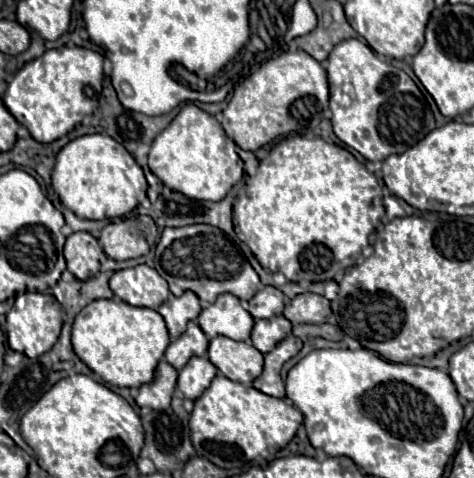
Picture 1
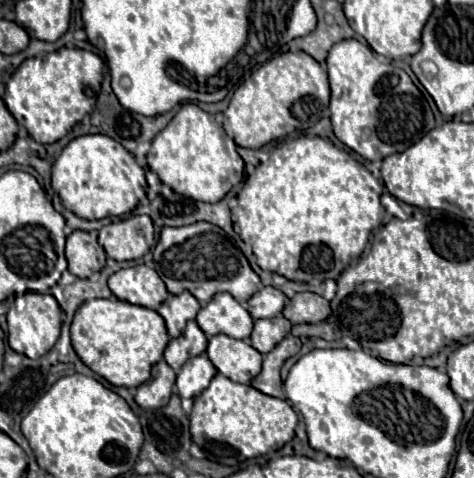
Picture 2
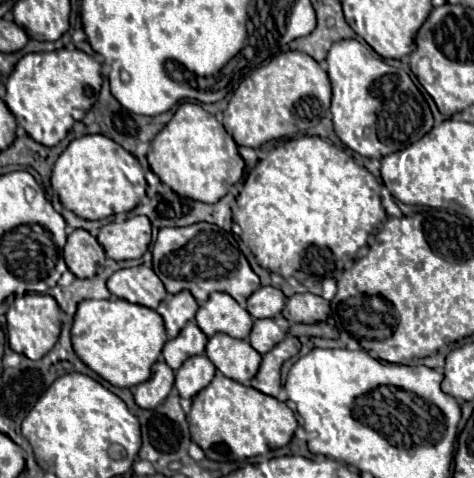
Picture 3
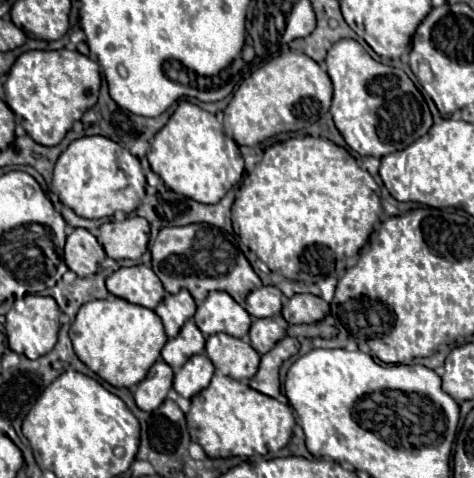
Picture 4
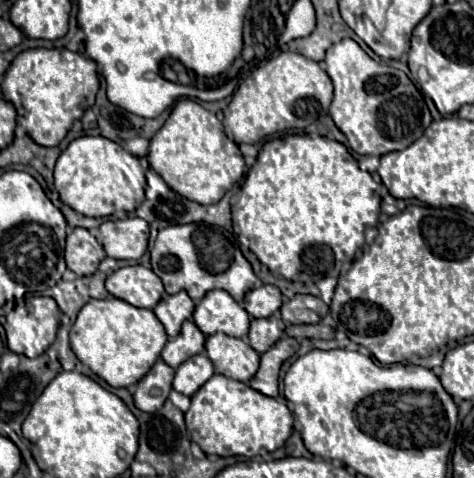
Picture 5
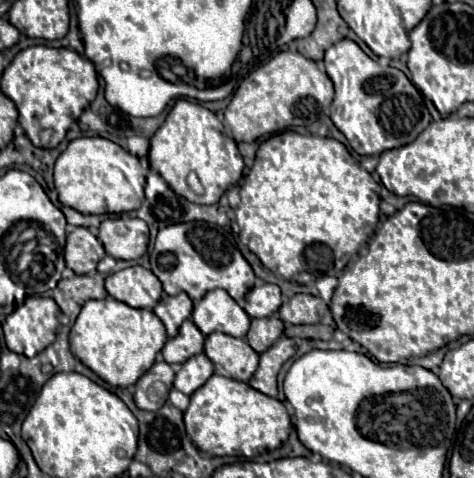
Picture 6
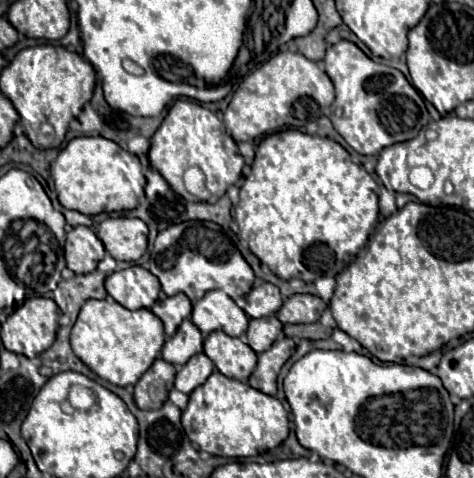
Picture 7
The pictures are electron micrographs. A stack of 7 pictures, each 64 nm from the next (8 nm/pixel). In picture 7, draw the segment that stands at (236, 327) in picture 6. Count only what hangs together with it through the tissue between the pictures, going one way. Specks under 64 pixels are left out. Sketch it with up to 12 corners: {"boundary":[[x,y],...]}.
{"boundary":[[220,290],[194,304],[202,334],[242,336],[246,312]]}

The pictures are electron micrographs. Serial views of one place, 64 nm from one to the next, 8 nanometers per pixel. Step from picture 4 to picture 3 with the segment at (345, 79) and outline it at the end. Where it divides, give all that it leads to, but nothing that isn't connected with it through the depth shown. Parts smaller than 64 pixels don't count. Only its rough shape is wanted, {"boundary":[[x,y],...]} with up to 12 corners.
{"boundary":[[340,40],[334,132],[380,160],[432,130],[432,112],[402,68]]}

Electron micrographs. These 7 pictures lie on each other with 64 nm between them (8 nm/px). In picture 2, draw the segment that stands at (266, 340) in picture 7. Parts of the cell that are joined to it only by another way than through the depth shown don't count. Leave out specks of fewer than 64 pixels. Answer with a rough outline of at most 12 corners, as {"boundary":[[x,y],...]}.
{"boundary":[[278,318],[256,320],[250,342],[268,354],[288,334]]}

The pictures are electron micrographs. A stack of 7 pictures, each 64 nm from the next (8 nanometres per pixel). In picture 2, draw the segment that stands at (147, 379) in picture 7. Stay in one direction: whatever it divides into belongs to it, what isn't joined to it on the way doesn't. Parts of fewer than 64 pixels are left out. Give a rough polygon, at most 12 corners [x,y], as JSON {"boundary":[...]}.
{"boundary":[[160,360],[154,376],[138,386],[140,408],[168,404],[176,374]]}

